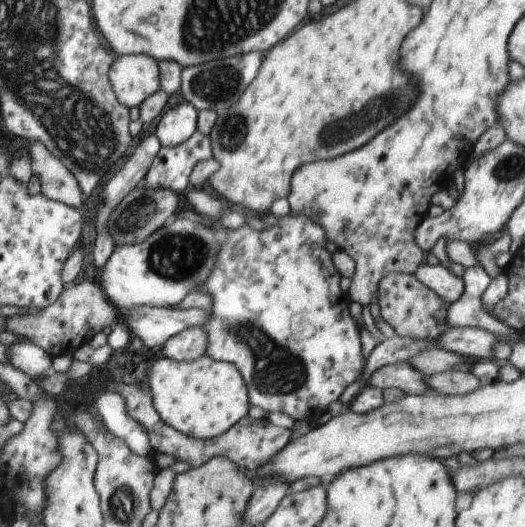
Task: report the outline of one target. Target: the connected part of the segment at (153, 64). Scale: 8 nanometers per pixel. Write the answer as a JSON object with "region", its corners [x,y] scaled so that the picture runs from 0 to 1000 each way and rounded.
{"region":[[[278,102],[229,104],[208,131],[208,152],[229,197],[244,207],[267,203],[267,197],[276,194],[278,186],[305,169],[303,118]]]}

